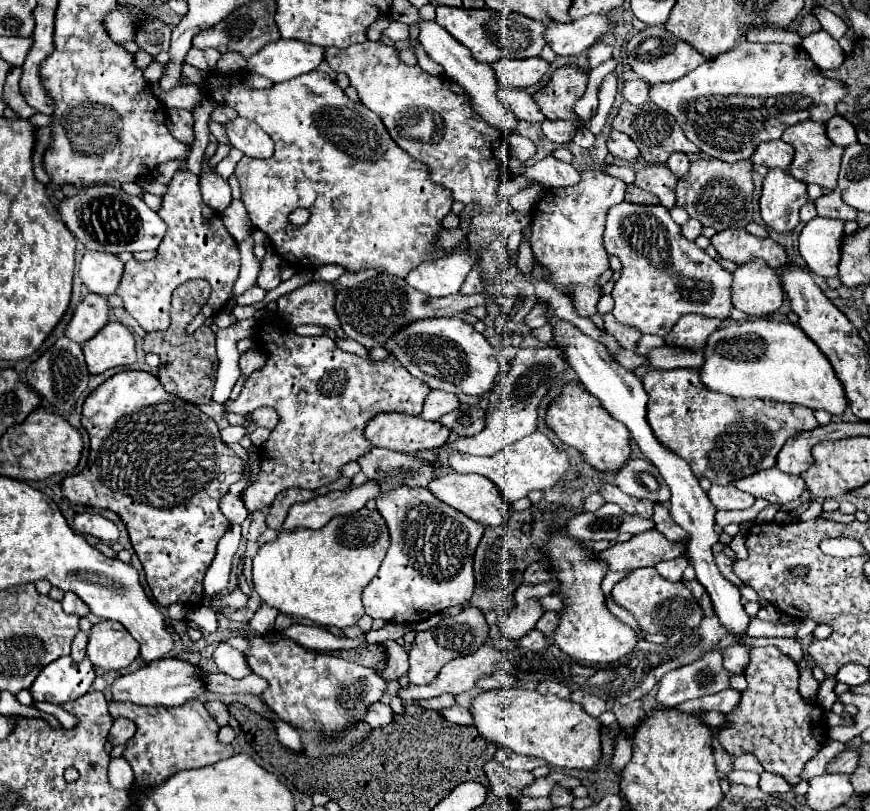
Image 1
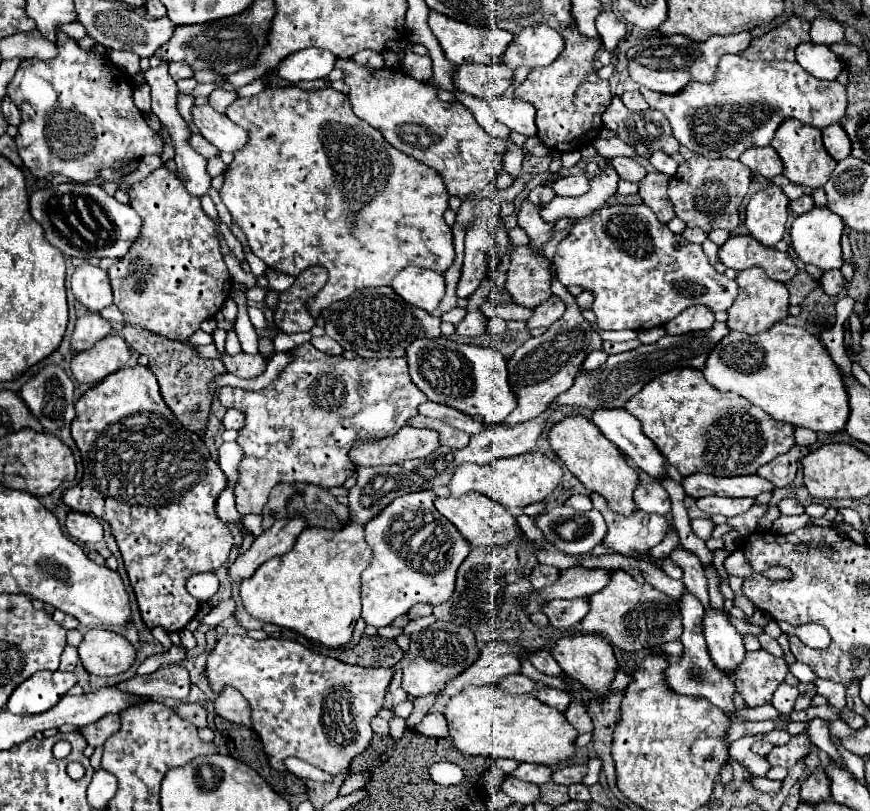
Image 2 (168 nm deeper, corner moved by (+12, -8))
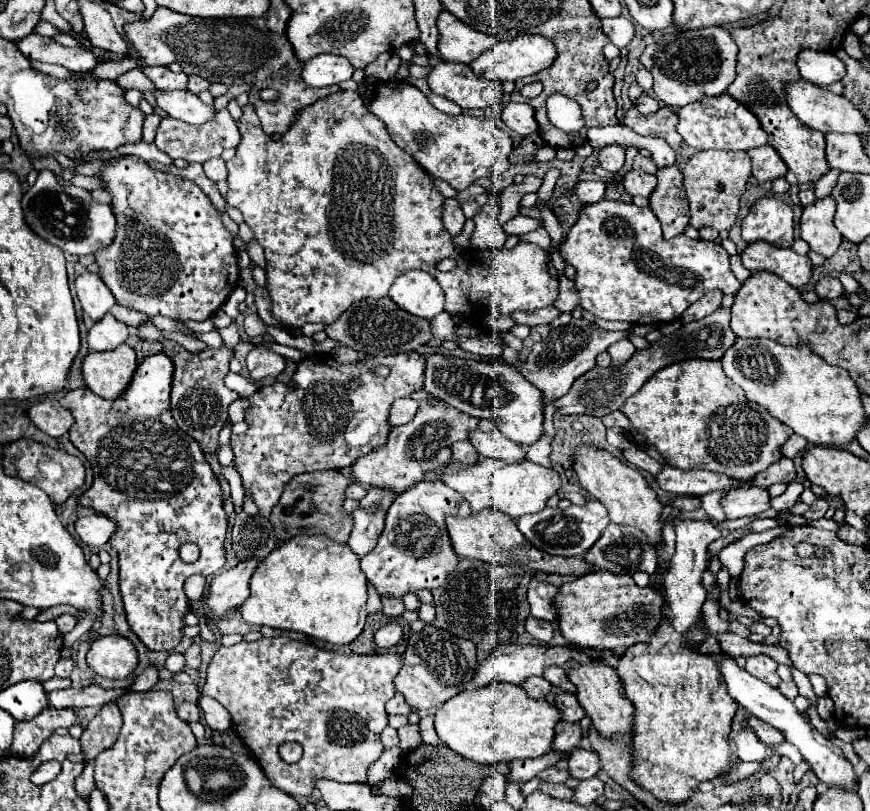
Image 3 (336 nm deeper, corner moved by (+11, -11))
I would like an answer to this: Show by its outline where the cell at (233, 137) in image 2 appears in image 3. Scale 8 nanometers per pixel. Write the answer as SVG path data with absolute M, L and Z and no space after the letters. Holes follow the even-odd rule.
M155 89L155 101L157 105L169 115L169 117L175 117L175 119L181 119L185 123L191 123L191 125L201 125L201 123L207 123L215 109L205 105L195 93L191 91L181 91L181 89L175 89L175 91L163 91L163 89Z

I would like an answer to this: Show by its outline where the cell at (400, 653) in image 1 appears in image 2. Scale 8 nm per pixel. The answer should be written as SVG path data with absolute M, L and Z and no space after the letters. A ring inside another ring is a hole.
M396 666L396 668L394 668L394 676L392 676L392 682L390 682L388 690L386 690L384 708L394 708L398 702L406 700L406 696L408 696L408 694L402 690L402 686L400 686L400 678L402 678L402 670Z

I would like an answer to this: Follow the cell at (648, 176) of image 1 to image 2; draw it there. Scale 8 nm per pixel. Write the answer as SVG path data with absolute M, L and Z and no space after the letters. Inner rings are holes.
M660 172L646 174L644 180L638 182L638 194L642 196L644 204L650 206L656 218L664 224L674 218L674 208L672 208L672 202L668 200L666 188L668 188L668 176Z

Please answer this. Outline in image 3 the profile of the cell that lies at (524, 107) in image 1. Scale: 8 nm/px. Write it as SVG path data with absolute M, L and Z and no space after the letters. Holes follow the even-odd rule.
M511 101L503 109L503 121L511 131L519 133L521 137L537 133L537 129L539 129L539 125L535 121L535 111L529 103L513 103Z

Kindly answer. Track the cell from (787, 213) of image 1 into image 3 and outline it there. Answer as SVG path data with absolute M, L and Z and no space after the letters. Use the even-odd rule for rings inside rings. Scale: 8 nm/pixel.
M763 197L755 201L741 227L741 237L747 243L767 241L779 247L791 247L795 239L793 211L785 201L775 197Z

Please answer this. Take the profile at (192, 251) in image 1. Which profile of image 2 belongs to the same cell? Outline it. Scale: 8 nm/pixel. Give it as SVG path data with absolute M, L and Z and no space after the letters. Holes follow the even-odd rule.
M166 166L154 170L146 180L130 190L130 206L142 218L140 240L132 252L110 266L108 276L114 292L114 304L124 314L124 324L140 326L152 334L160 334L174 342L186 342L204 320L214 318L232 292L232 278L220 254L214 222L202 212L200 200L188 194L184 184Z

